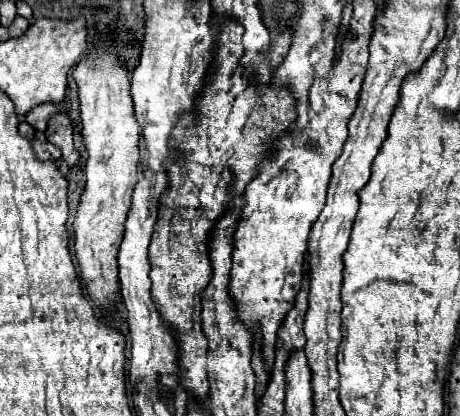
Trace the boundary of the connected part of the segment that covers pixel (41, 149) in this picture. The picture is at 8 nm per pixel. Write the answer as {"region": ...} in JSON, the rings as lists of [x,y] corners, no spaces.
{"region":[[[34,138],[32,148],[34,148],[38,160],[58,160],[60,158],[60,148],[52,146],[50,142],[40,142],[38,138]]]}

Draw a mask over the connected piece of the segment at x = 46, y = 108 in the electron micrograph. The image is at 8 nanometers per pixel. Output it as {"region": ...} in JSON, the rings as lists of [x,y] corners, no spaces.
{"region":[[[40,104],[40,106],[32,108],[32,110],[26,114],[26,122],[28,122],[32,128],[44,132],[52,114],[56,114],[56,106],[54,106],[54,104]]]}

